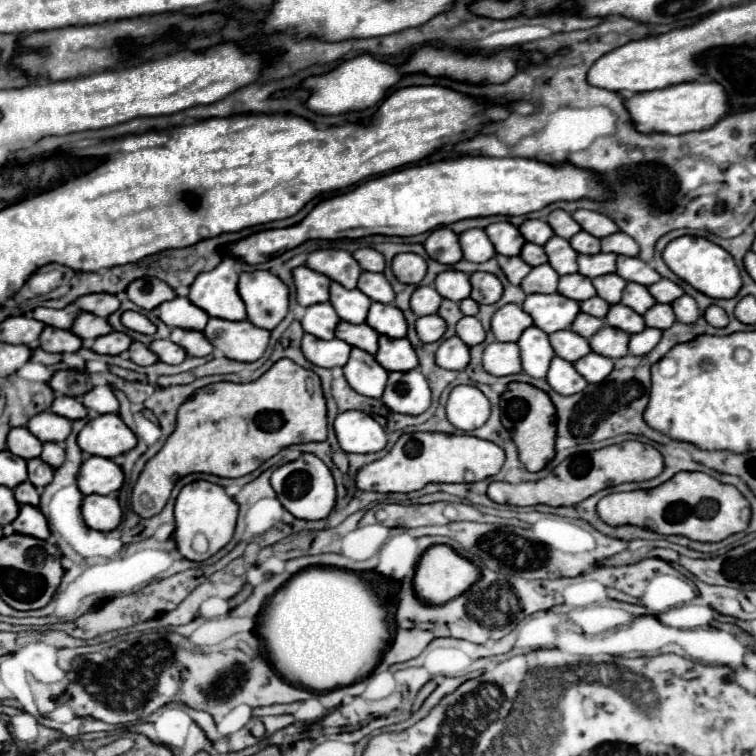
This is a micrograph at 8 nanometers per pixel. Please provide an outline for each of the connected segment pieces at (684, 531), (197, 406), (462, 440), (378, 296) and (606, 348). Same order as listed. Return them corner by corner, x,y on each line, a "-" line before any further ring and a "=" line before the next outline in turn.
677,473
649,491
611,493
597,503
597,515
611,527
637,525
661,535
683,535
691,541
717,543
745,531
751,519
747,499
733,485
723,485
705,473
=
279,359
253,383
215,383
195,391
179,407
175,431
141,471
133,487
131,507
143,519
155,517
173,491
173,477
189,473
243,477
283,447
325,439
327,409
319,377
291,359
=
405,433
397,439
393,449
357,473
357,487
361,491
379,493
411,493
429,483
475,483
499,473
505,453
499,445
471,435
447,433
=
361,273
361,279
357,283
357,289
365,295
369,295
371,301
379,301
379,303
393,303
395,293
389,285
389,281
383,277
383,273
=
605,325
601,331
597,331
591,337
589,345
595,353
611,357
611,359
629,355
629,335
625,331
617,331
615,327
609,327
609,325

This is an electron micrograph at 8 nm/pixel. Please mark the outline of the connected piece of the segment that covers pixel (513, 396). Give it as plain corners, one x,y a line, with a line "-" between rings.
509,383
501,395
501,421
517,445
519,461
529,471
541,471
555,457
555,405
545,391
527,383

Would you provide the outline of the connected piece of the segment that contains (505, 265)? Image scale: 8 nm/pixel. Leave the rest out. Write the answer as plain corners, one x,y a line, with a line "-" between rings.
497,255
497,263
503,269
503,273
509,279
509,283
513,283
513,285
519,285
523,281
523,277
531,271
531,267
521,257

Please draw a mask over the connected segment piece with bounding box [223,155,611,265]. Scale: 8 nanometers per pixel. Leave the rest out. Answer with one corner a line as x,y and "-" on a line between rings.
455,157
455,159
441,159
433,163
423,163
423,165
411,165
403,167
391,173
385,173
381,177
373,177
369,181
363,181
351,191
327,197
319,201
307,217
291,227
285,229
265,229
259,233
253,233
237,243
231,243
223,247
225,255
237,257
247,265
259,265
265,263
273,257
283,255
285,251
311,241
311,239
361,239
369,235
397,235
397,237
409,237
409,235
419,235
433,231
437,227
447,227
451,223
457,223
461,219
473,219
473,217
489,217
489,215
525,215
537,209
543,209
549,203
555,201
575,201
575,199
607,199
611,193
603,189
599,183
597,175
587,173
583,169
577,169
573,165
547,165
535,159
523,159
523,157

